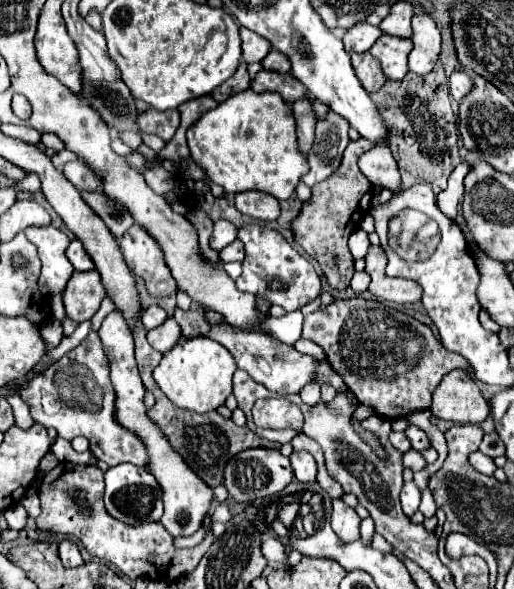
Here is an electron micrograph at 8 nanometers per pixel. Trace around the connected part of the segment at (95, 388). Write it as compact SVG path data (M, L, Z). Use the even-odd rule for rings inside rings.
M95 332L93 344L89 344L89 340L81 342L45 372L31 378L27 386L19 390L19 396L29 404L33 420L45 428L55 428L61 438L72 441L77 436L87 436L91 442L91 452L97 460L103 460L109 466L117 466L121 462L131 462L137 466L145 464L147 452L143 442L129 434L129 430L123 430L123 426L119 426L113 418L115 394L109 380L109 360Z

